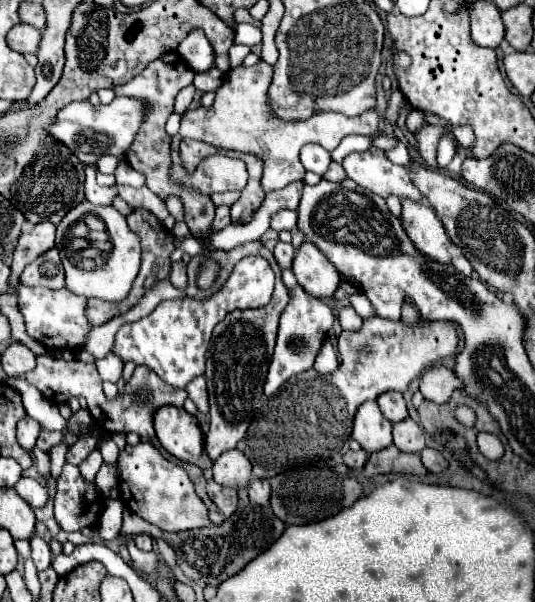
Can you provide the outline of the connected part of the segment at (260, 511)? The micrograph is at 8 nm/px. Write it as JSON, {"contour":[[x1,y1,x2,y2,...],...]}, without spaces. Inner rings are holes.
{"contour":[[245,506,237,508,233,516,225,518,221,524,197,528,197,530,185,530,177,534,165,534,165,530,157,530,157,526,151,526,137,514,131,514,127,508,123,514,123,528,121,536,137,536,141,532,147,532,155,540,165,540,173,546,177,554,177,564,183,570,183,574,191,580,201,580,205,584,221,584,225,578,237,574,243,570,253,558,257,558,261,552,265,552,285,530,285,524,271,512,269,506]]}

